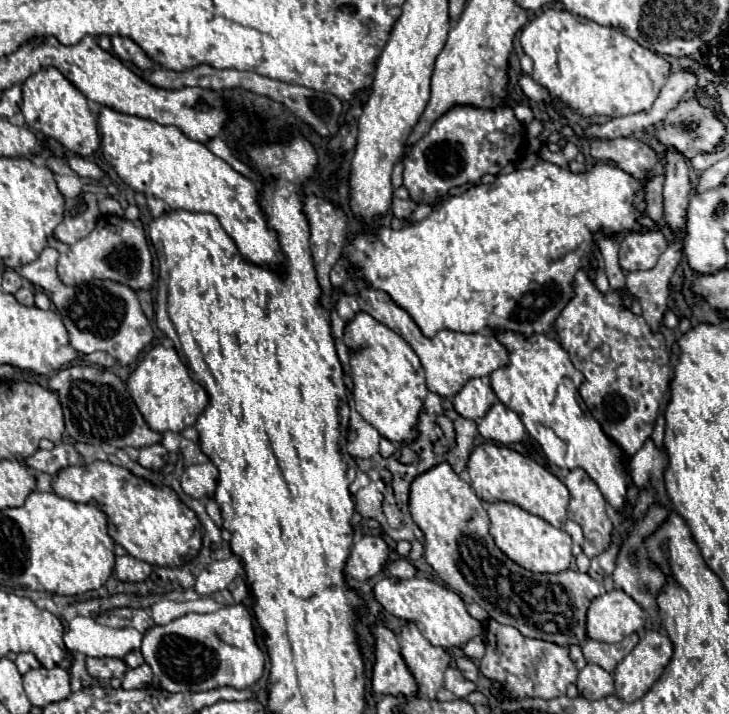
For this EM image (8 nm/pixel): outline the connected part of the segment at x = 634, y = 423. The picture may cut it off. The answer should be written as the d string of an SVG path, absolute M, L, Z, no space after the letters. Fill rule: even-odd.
M583 270L575 276L575 296L559 314L555 330L573 366L585 376L581 396L587 408L599 420L605 434L621 446L625 458L631 458L651 436L661 410L661 398L665 400L669 390L669 354L663 336L653 334L643 316L625 310L617 292L601 294ZM601 344L611 348L611 358L603 366L591 360L591 346Z

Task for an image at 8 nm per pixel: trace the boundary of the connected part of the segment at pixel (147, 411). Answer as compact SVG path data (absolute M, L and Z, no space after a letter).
M153 346L137 364L127 382L129 394L135 400L139 412L155 432L181 432L187 426L193 426L199 414L209 404L209 396L203 386L199 386L187 372L175 348Z

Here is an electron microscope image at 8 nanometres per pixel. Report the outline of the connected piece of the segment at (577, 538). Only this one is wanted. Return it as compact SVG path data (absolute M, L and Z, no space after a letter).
M567 522L565 528L563 528L571 538L573 538L573 556L579 556L581 554L581 544L583 544L583 532L581 532L581 526L577 522Z

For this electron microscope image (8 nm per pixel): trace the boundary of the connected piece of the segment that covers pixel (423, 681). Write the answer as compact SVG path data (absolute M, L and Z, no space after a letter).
M413 622L403 626L399 644L401 654L419 684L419 694L435 698L437 690L443 688L443 672L451 664L451 656L443 648L425 640Z

